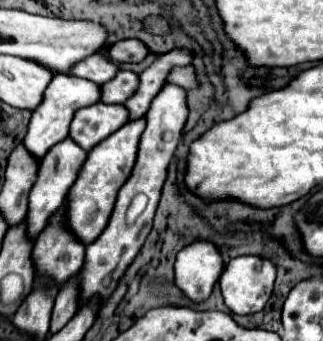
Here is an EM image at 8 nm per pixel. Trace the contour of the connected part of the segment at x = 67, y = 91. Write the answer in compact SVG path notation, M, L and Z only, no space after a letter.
M53 75L53 79L49 81L41 103L37 105L37 109L33 111L31 123L29 123L29 131L23 139L23 147L27 149L27 153L35 159L43 159L45 153L61 143L67 135L69 135L69 119L73 119L73 113L81 107L89 107L93 103L97 103L101 97L101 87L97 83L89 83L87 79L79 79L79 77L67 77L67 75Z

